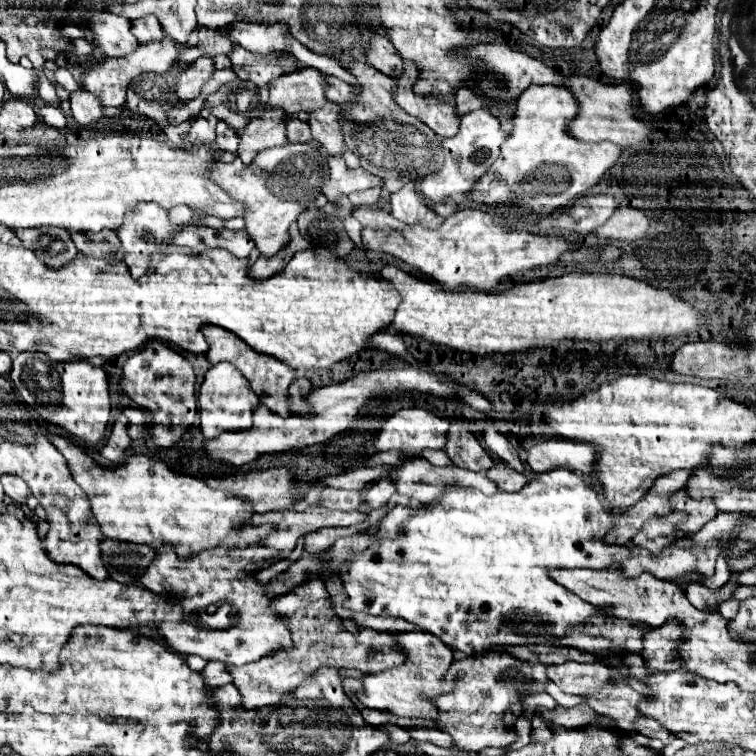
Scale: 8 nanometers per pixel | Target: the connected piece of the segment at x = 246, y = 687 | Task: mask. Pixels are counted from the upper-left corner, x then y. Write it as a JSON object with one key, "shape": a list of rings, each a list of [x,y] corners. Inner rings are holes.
{"shape":[[[311,579],[309,583],[301,583],[295,587],[293,593],[277,597],[273,601],[273,611],[285,619],[293,615],[293,625],[291,625],[293,647],[263,657],[261,661],[247,663],[243,667],[227,665],[231,683],[237,685],[237,691],[241,693],[241,705],[245,705],[245,709],[275,705],[283,693],[293,691],[307,675],[311,675],[315,669],[323,665],[371,673],[371,671],[383,671],[406,664],[404,650],[391,647],[393,633],[391,633],[391,641],[389,641],[389,633],[379,633],[375,629],[359,629],[357,633],[347,633],[341,627],[341,619],[331,613],[329,593],[321,579]],[[379,639],[383,641],[383,645],[377,645]]]}

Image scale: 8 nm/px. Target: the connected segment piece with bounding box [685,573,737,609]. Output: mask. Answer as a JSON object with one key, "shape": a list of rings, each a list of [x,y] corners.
{"shape":[[[731,573],[731,581],[727,585],[723,585],[719,591],[713,591],[713,589],[707,589],[699,583],[691,583],[687,589],[685,589],[685,595],[689,597],[689,601],[697,607],[697,609],[705,609],[707,605],[709,607],[717,607],[721,601],[725,599],[731,599],[731,593],[735,591],[735,583],[733,579],[737,577],[737,573]]]}

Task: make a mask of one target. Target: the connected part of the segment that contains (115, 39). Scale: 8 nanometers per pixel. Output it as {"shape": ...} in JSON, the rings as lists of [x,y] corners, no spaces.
{"shape":[[[101,11],[91,15],[85,25],[93,33],[93,45],[105,55],[127,55],[139,45],[131,33],[131,21],[127,17]]]}

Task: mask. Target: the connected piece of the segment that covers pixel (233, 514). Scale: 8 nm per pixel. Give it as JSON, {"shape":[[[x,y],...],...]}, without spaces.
{"shape":[[[53,435],[51,443],[67,459],[73,479],[89,497],[91,511],[103,535],[109,539],[153,547],[171,543],[189,547],[191,551],[199,551],[213,549],[219,545],[247,547],[261,541],[273,531],[271,525],[261,525],[259,529],[245,525],[245,521],[253,515],[249,503],[229,499],[221,491],[209,489],[201,479],[179,475],[157,457],[129,455],[123,465],[107,469],[95,463],[83,449],[79,449],[67,437]]]}

